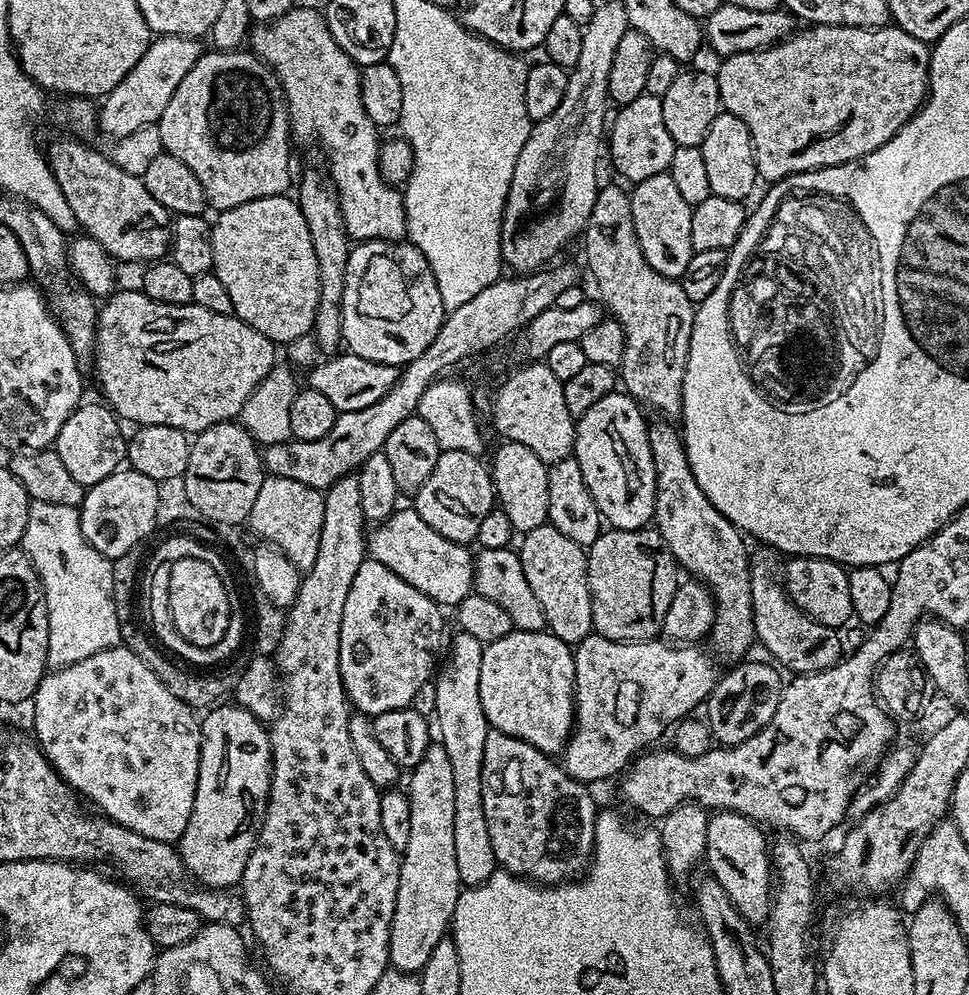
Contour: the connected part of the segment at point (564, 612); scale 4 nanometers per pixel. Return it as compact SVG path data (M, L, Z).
M551 523L530 530L518 545L522 570L534 598L544 611L544 619L552 635L562 642L575 646L587 636L593 635L592 595L588 585L588 557L581 545L574 543Z

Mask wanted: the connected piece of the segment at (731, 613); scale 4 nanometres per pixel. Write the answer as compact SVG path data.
M668 424L649 427L648 437L651 450L656 459L656 514L655 527L660 537L670 546L676 555L677 565L688 572L693 572L697 581L703 582L712 589L716 598L716 621L710 633L710 641L720 652L728 652L732 660L743 661L752 644L757 643L754 628L754 610L752 609L752 561L750 548L744 545L745 533L741 532L731 520L726 519L706 498L702 486L698 486L698 478L694 478L694 470L688 461L690 452L685 448L679 431L676 432Z

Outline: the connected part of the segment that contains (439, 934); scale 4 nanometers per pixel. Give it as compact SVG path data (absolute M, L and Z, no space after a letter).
M429 747L420 765L411 769L410 776L412 781L406 787L406 795L412 805L410 838L402 844L398 898L390 926L388 958L395 971L419 974L424 971L426 962L430 962L430 956L440 940L449 935L462 885L458 874L458 857L454 854L454 770L444 747Z

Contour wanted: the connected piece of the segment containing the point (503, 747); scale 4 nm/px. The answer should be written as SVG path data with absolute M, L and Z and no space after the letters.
M492 730L489 731L486 738L486 754L482 766L482 804L486 810L486 822L490 826L490 840L494 846L496 863L502 866L503 871L510 872L514 876L534 879L535 883L545 886L563 884L569 878L579 877L591 865L596 850L596 820L598 817L596 800L588 793L589 785L574 779L573 776L569 776L557 761L555 764L552 760L555 759L549 753L539 752L534 746L527 744L525 740L519 740L510 734L502 734Z

